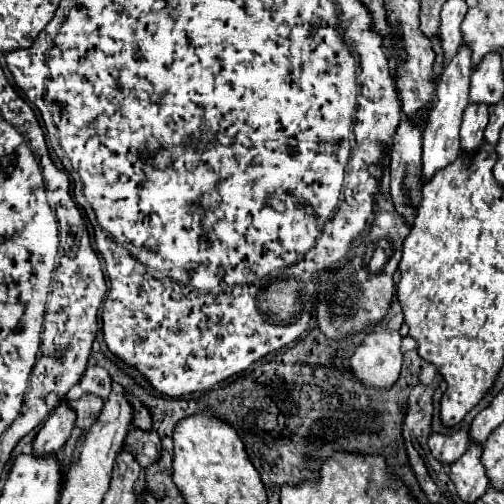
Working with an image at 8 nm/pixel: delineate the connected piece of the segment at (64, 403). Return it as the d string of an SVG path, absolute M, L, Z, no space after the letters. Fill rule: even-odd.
M63 397L55 407L55 411L49 415L49 419L43 423L43 427L39 429L33 443L33 455L59 451L69 439L71 429L75 427L75 419L77 419L75 409L69 407L67 397Z

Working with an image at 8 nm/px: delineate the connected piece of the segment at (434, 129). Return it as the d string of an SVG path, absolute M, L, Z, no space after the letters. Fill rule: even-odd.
M461 45L453 61L445 67L445 71L439 77L437 85L437 105L429 113L427 127L423 129L423 179L429 179L435 175L437 169L447 167L457 159L461 153L459 145L459 127L461 127L461 117L463 111L469 103L469 77L473 73L473 63L471 63L471 53L469 45Z

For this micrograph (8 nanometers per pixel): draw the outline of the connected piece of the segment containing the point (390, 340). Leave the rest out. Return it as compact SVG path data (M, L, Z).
M387 327L371 331L349 361L353 377L377 389L389 389L397 381L403 365L401 341L399 331Z

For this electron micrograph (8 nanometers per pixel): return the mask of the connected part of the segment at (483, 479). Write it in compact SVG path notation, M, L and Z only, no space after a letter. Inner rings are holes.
M471 443L459 461L449 469L449 477L455 483L459 497L469 503L477 503L489 485L489 477L481 465L481 449L481 443Z

